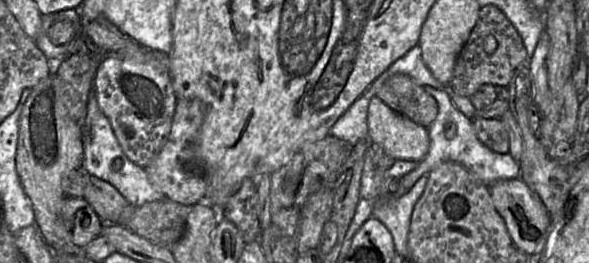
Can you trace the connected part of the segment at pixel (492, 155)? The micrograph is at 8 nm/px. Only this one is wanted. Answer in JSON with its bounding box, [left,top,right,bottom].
[392,86,521,198]

